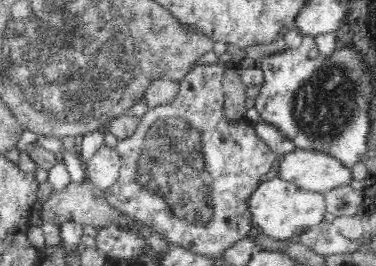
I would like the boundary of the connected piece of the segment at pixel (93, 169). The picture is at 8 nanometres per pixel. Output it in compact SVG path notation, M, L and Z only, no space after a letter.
M100 146L84 165L86 180L106 190L119 177L121 160L115 148Z

